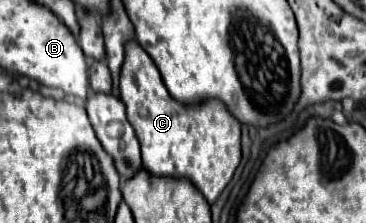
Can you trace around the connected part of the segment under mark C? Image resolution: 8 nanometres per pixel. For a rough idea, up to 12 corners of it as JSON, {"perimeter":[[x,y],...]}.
{"perimeter":[[130,40],[120,100],[156,176],[214,202],[240,164],[220,100],[186,108]]}

